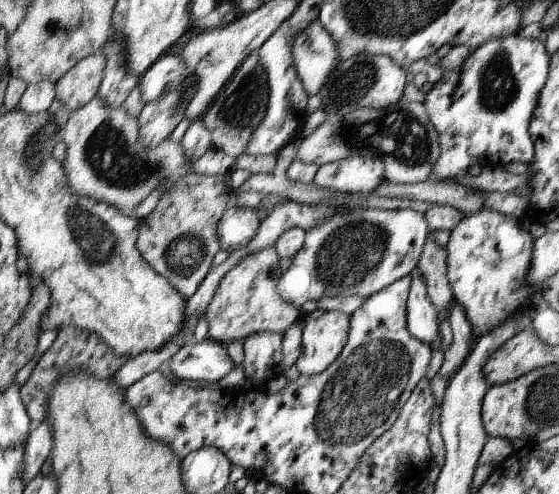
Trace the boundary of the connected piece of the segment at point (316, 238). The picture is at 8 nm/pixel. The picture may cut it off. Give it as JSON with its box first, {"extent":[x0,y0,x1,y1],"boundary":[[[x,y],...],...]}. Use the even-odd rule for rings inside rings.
{"extent":[279,208,429,307],"boundary":[[[368,208],[335,214],[331,220],[306,233],[305,245],[281,275],[279,294],[296,307],[309,299],[318,301],[328,296],[372,297],[415,271],[429,232],[425,215],[412,209]]]}

